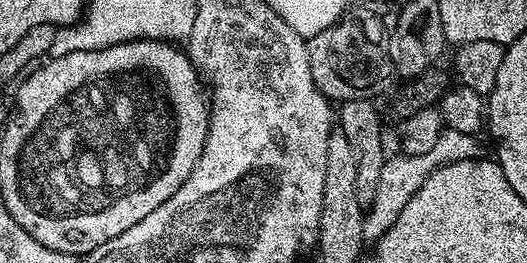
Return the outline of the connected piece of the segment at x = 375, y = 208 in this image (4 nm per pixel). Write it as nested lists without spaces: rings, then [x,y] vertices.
[[[443,128],[440,139],[436,139],[436,144],[429,151],[424,151],[424,155],[402,153],[397,155],[398,157],[387,156],[384,167],[380,171],[380,183],[376,183],[376,195],[372,197],[372,203],[365,208],[366,217],[361,218],[363,238],[370,243],[376,243],[381,239],[390,230],[392,223],[396,223],[400,211],[408,207],[408,199],[412,199],[412,195],[420,191],[428,175],[432,175],[448,163],[479,160],[478,140],[479,138],[473,133]]]

